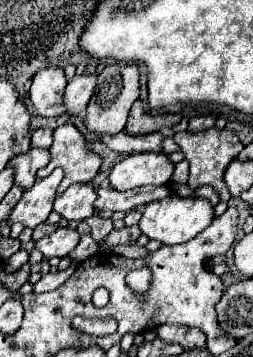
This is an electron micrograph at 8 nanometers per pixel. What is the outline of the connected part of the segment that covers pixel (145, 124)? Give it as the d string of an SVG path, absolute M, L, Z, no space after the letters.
M138 100L132 110L130 110L130 118L126 124L126 132L128 134L150 134L150 132L158 132L164 126L172 126L180 120L180 114L148 114L144 110L142 100Z

